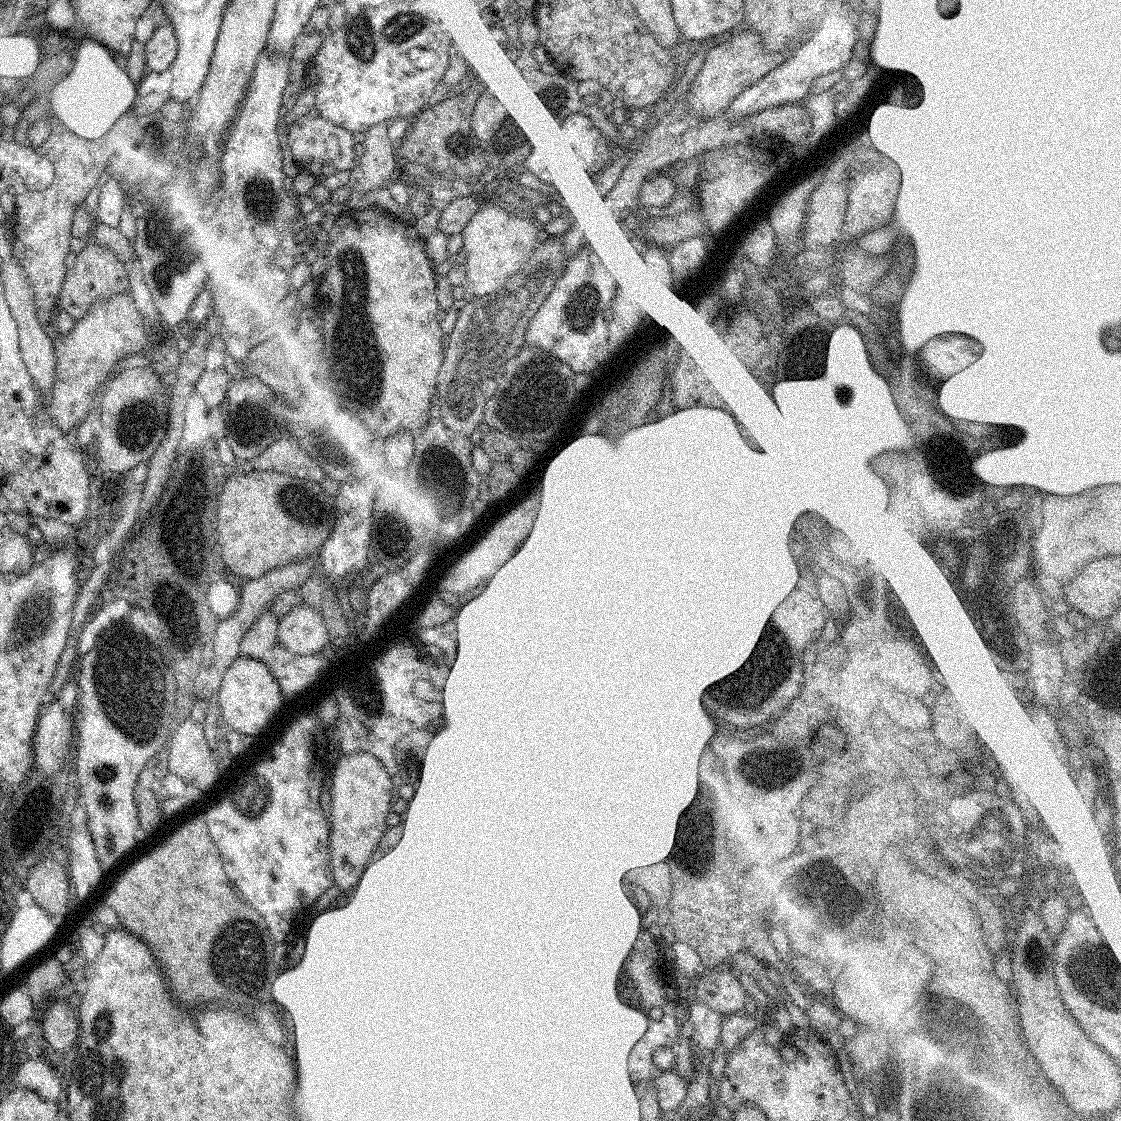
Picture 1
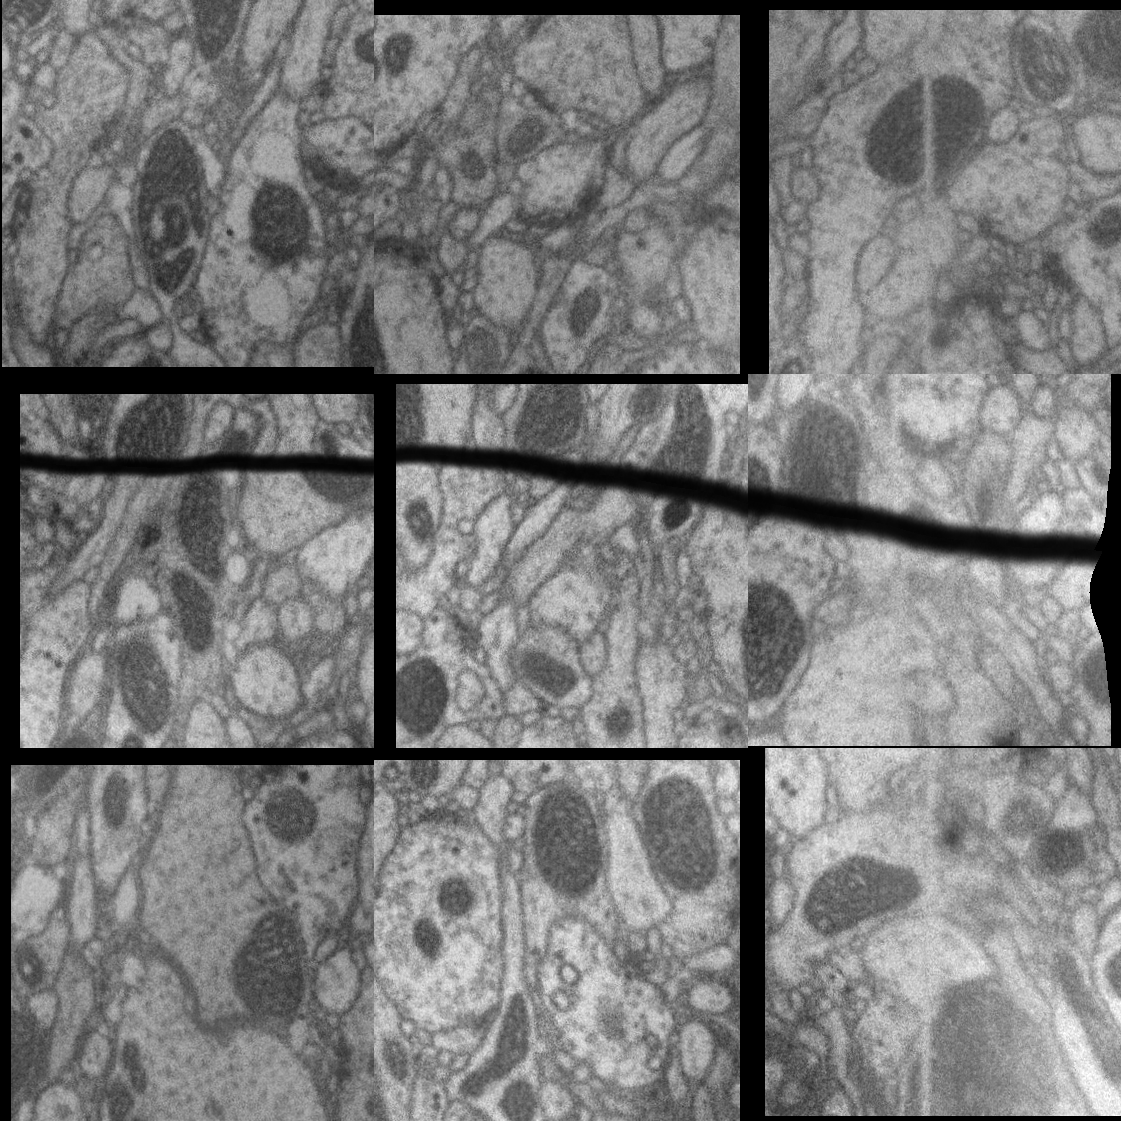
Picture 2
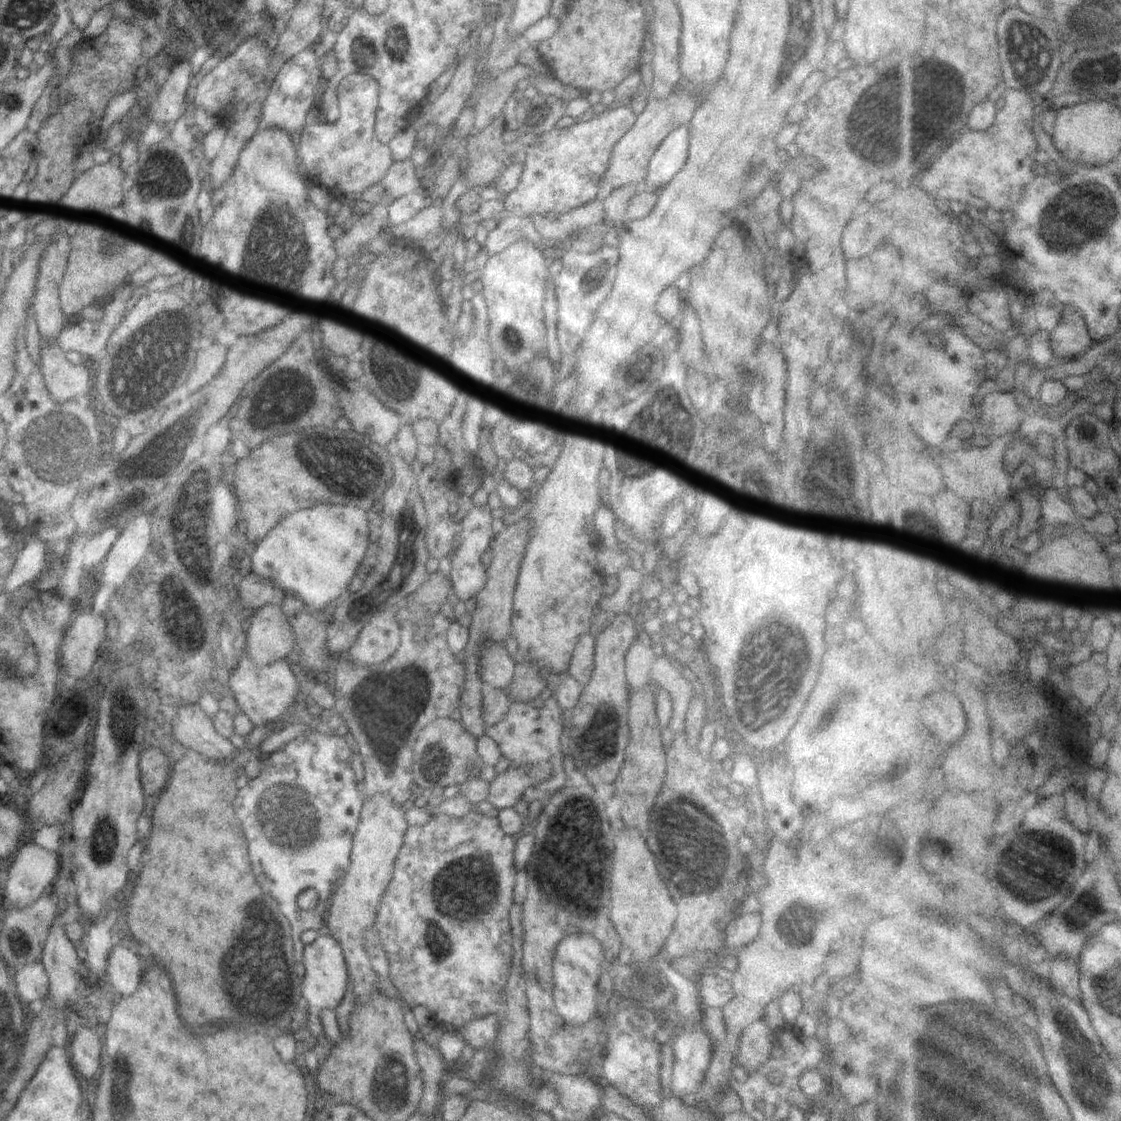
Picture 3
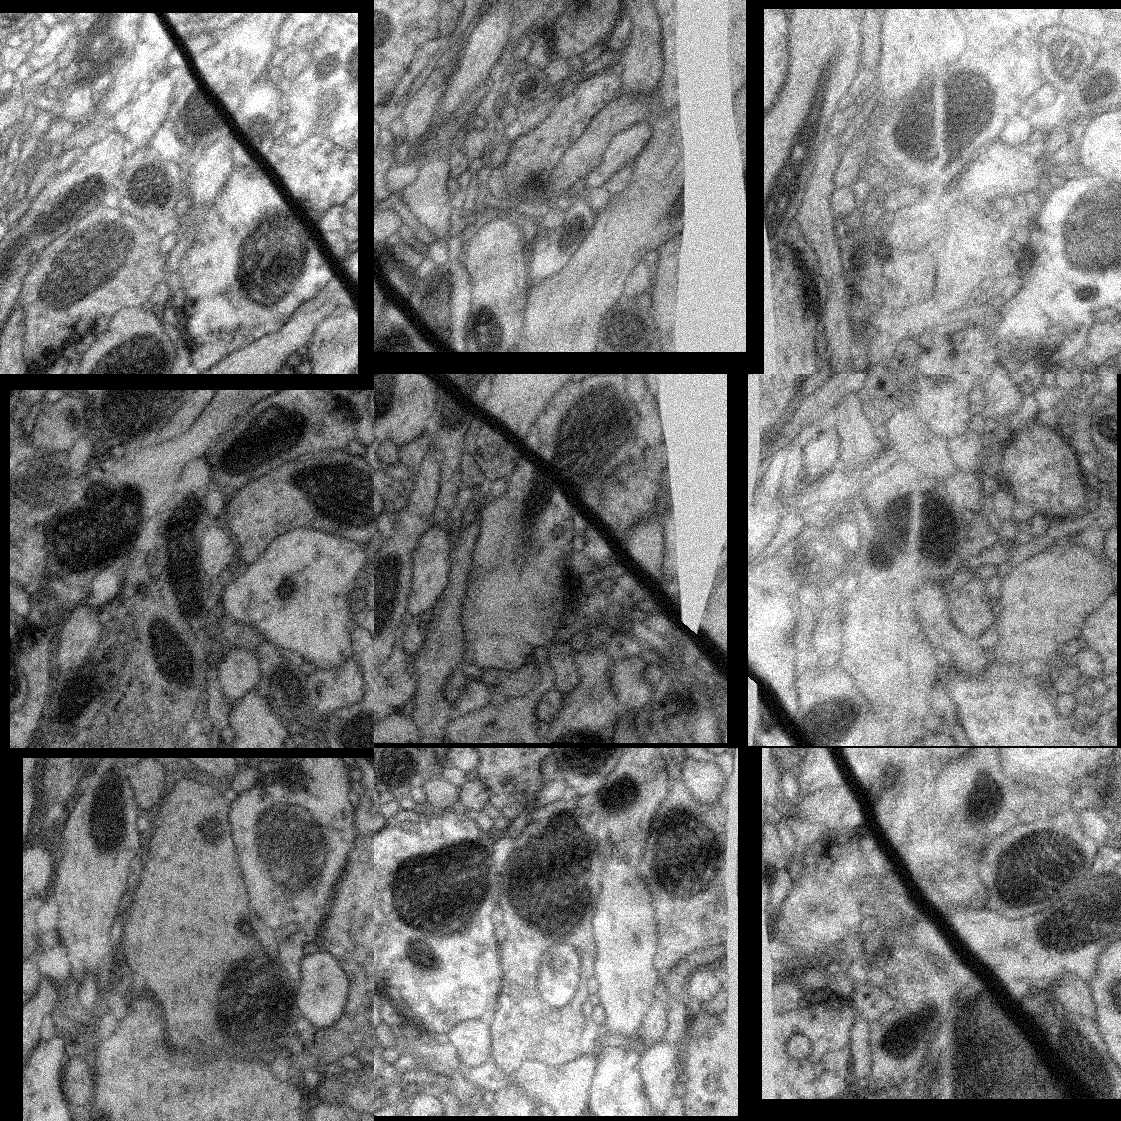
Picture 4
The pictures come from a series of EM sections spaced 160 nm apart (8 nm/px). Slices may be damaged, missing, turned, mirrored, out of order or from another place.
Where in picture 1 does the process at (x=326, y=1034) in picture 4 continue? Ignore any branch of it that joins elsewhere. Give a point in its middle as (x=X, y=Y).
(x=361, y=788)

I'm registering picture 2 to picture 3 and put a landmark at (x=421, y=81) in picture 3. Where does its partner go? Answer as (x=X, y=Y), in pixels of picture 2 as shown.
(x=416, y=98)

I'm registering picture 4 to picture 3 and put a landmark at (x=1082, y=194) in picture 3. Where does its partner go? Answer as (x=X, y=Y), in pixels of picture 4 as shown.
(x=1115, y=199)

